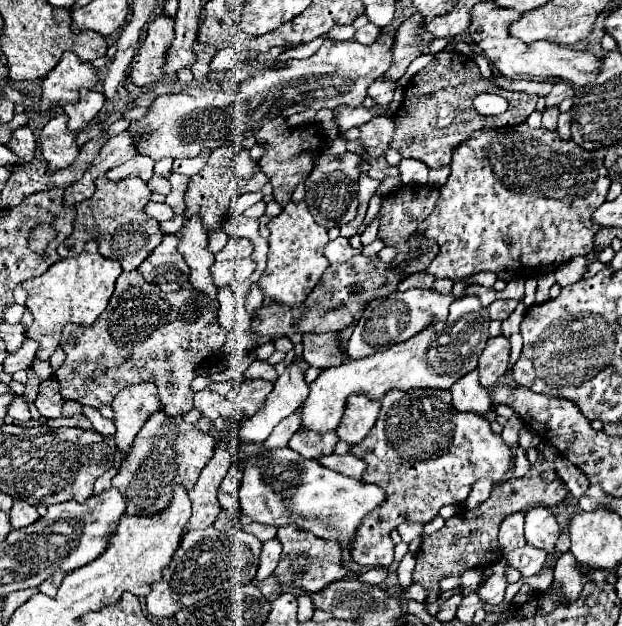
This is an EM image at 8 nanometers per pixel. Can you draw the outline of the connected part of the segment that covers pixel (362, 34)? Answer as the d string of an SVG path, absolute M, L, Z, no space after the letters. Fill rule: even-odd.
M367 24L365 28L357 30L355 40L361 42L361 44L371 44L371 42L375 42L375 40L381 36L381 32L383 32L383 30L381 30L379 26L375 26L375 24Z

